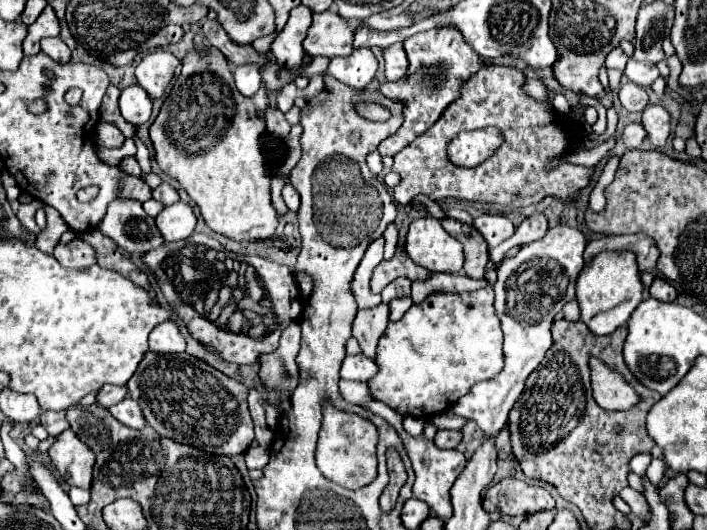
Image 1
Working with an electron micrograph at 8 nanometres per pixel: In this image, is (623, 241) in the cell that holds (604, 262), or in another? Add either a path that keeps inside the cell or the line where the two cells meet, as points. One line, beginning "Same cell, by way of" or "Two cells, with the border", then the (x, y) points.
Two cells, with the border (584, 264), (589, 264), (596, 254), (606, 250), (631, 250), (636, 254), (640, 274)

